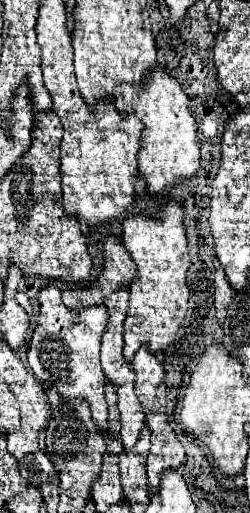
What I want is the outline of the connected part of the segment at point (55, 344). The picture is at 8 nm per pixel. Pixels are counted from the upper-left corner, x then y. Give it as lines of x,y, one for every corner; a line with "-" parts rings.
58,288
40,292
40,316
28,348
28,366
44,388
56,388
64,400
82,398
88,402
92,420
100,432
108,432
108,410
104,400
104,372
100,368
100,340
108,322
106,306
90,306
84,310
68,310
62,304

